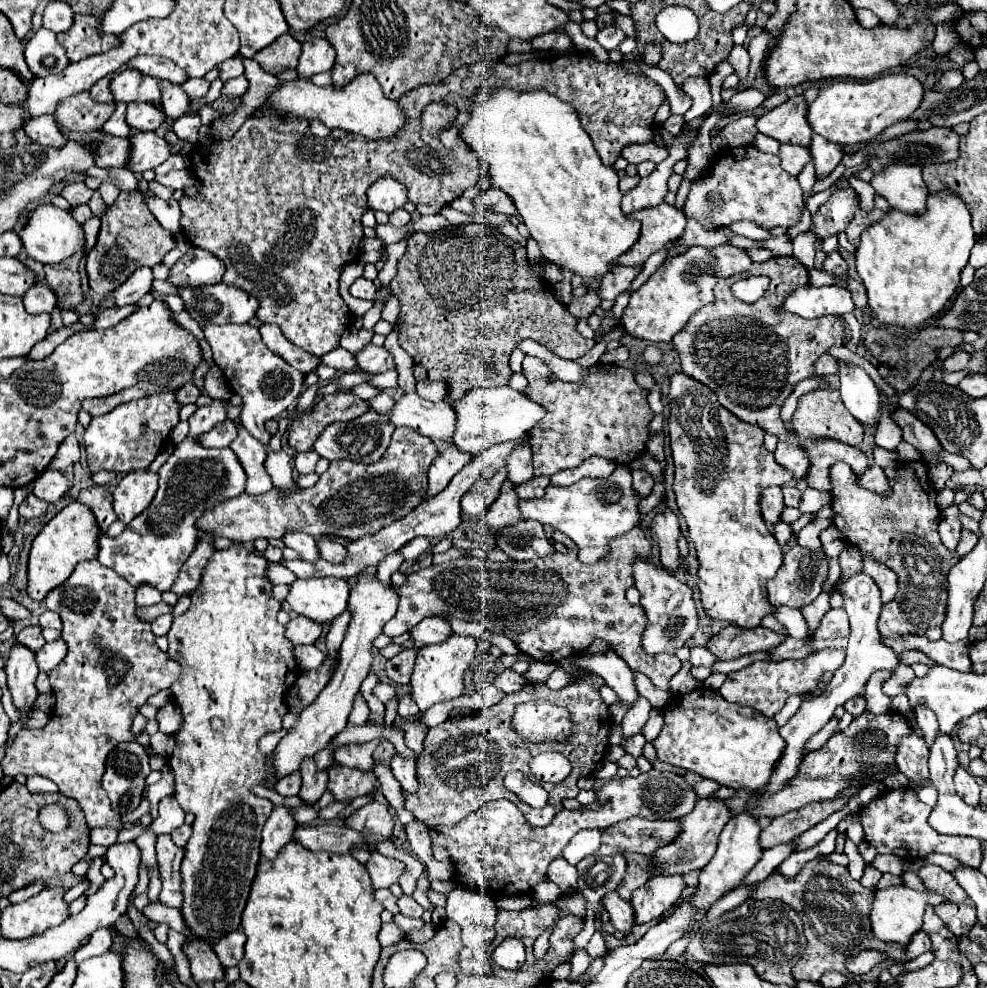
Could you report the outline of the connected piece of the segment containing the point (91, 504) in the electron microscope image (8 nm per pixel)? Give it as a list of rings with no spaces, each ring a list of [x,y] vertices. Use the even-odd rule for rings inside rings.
[[[89,487],[89,489],[83,489],[79,493],[77,501],[87,505],[93,511],[97,527],[101,529],[101,533],[107,533],[109,525],[117,519],[115,511],[113,511],[113,497],[111,497],[111,493],[105,487]]]

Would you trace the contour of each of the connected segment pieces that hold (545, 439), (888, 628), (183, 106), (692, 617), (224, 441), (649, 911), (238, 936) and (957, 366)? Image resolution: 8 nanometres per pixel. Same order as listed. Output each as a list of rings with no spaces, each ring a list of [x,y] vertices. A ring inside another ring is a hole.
[[[525,355],[523,375],[529,381],[523,395],[545,409],[543,421],[539,421],[539,425],[535,425],[535,429],[529,433],[535,475],[549,477],[557,471],[581,465],[593,455],[605,457],[617,465],[629,465],[645,453],[653,411],[647,403],[649,391],[637,385],[631,369],[597,363],[589,369],[583,369],[583,381],[575,385],[559,381],[545,361]],[[549,385],[557,387],[549,391]],[[605,385],[615,385],[615,391]]]
[[[923,459],[901,463],[897,467],[897,477],[889,479],[891,493],[887,497],[859,487],[855,473],[847,463],[831,467],[831,483],[835,509],[833,523],[839,527],[843,539],[869,551],[875,561],[895,571],[899,579],[899,593],[881,607],[879,633],[883,637],[907,633],[923,635],[927,627],[941,625],[947,607],[947,573],[961,557],[947,551],[939,539],[937,527],[941,513],[935,503],[937,491],[927,477],[927,463]]]
[[[161,81],[161,87],[163,87],[165,115],[167,115],[167,119],[177,121],[187,111],[191,99],[179,85],[171,85],[169,81]]]
[[[649,559],[635,561],[633,579],[635,579],[635,587],[641,593],[641,607],[645,609],[649,619],[649,625],[643,633],[643,647],[647,649],[647,653],[665,653],[665,651],[675,653],[677,647],[681,647],[683,643],[687,643],[687,639],[695,635],[699,625],[695,603],[693,603],[693,591],[685,583],[669,575],[667,571],[651,563]]]
[[[231,419],[215,425],[211,431],[197,437],[199,445],[203,447],[229,447],[229,443],[237,437],[237,427]]]
[[[665,875],[653,877],[647,885],[639,887],[631,895],[631,907],[635,913],[635,923],[647,923],[671,909],[671,905],[679,899],[679,893],[685,889],[685,881],[681,875]]]
[[[235,931],[235,933],[227,933],[223,935],[219,941],[215,941],[215,953],[221,961],[221,965],[227,969],[227,967],[235,967],[243,953],[245,953],[245,935],[243,931]]]
[[[959,349],[959,351],[955,351],[951,357],[947,357],[947,359],[943,361],[943,369],[945,369],[945,371],[961,371],[961,369],[967,367],[969,357],[971,357],[971,355],[969,355],[967,351]]]

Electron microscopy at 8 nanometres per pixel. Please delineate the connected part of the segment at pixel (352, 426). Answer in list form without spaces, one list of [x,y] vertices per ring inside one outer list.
[[[367,411],[365,415],[357,417],[355,421],[347,421],[347,423],[335,423],[329,425],[321,437],[315,441],[315,451],[329,459],[349,459],[349,461],[357,461],[357,463],[375,463],[381,459],[381,455],[387,451],[391,435],[395,431],[395,425],[391,425],[389,419],[379,417],[373,411]]]

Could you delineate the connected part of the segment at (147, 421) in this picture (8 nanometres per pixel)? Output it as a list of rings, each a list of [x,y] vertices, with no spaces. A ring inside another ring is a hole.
[[[159,393],[119,405],[107,415],[93,417],[89,427],[85,429],[85,451],[89,471],[129,473],[135,469],[149,467],[161,445],[167,441],[169,431],[179,423],[179,409],[181,405],[175,401],[175,393]]]

